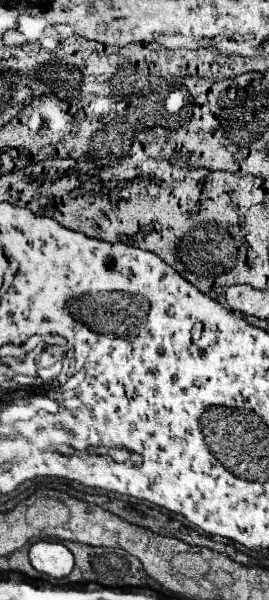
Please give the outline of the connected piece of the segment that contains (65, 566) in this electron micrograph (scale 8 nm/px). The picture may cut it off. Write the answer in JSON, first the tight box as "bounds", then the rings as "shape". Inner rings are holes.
{"bounds":[29,541,75,579],"shape":[[[39,541],[29,549],[29,559],[35,571],[45,573],[53,579],[67,577],[75,567],[73,553],[63,543]]]}

